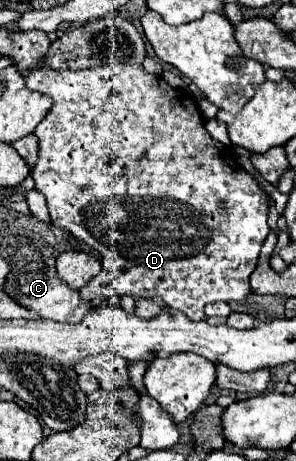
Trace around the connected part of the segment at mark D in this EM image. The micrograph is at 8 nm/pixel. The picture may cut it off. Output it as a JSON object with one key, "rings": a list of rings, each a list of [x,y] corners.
{"rings":[[[101,65],[101,67],[91,67],[91,69],[79,69],[79,71],[55,71],[49,67],[39,67],[37,71],[31,71],[25,75],[25,85],[31,91],[45,93],[53,99],[53,107],[49,115],[37,125],[35,135],[39,139],[39,159],[31,171],[31,177],[35,181],[35,191],[45,195],[51,223],[55,227],[61,227],[81,239],[83,243],[91,245],[95,251],[101,255],[103,269],[97,277],[89,281],[81,289],[81,297],[85,301],[93,301],[97,297],[113,297],[113,295],[129,295],[133,299],[153,299],[159,297],[165,301],[165,307],[171,311],[181,311],[187,315],[191,321],[203,321],[205,319],[205,305],[215,303],[215,301],[243,301],[251,293],[249,277],[257,267],[261,247],[269,235],[269,225],[267,225],[267,215],[271,201],[263,193],[263,189],[257,185],[257,181],[237,163],[231,147],[215,141],[207,129],[205,129],[205,119],[201,117],[195,99],[189,93],[177,91],[171,85],[165,83],[163,77],[151,75],[143,69],[143,65]]]}

